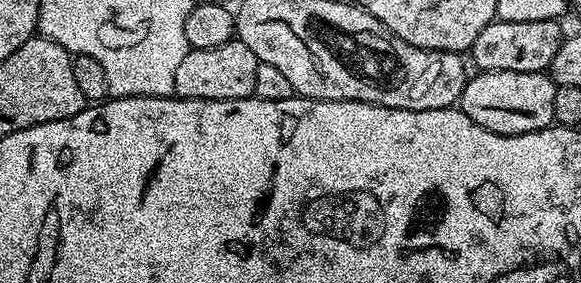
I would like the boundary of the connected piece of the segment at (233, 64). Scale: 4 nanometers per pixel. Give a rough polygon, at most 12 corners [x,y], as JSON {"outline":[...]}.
{"outline":[[240,40],[189,50],[178,98],[254,97],[255,52]]}

